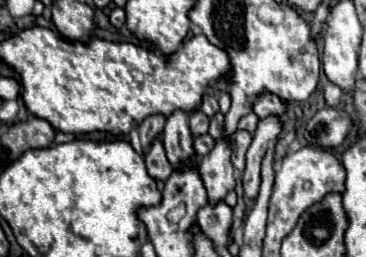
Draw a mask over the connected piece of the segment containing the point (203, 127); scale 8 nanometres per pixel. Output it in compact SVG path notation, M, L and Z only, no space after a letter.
M193 111L189 115L189 127L191 127L191 133L197 137L197 135L205 135L207 129L209 129L209 117L201 111Z

